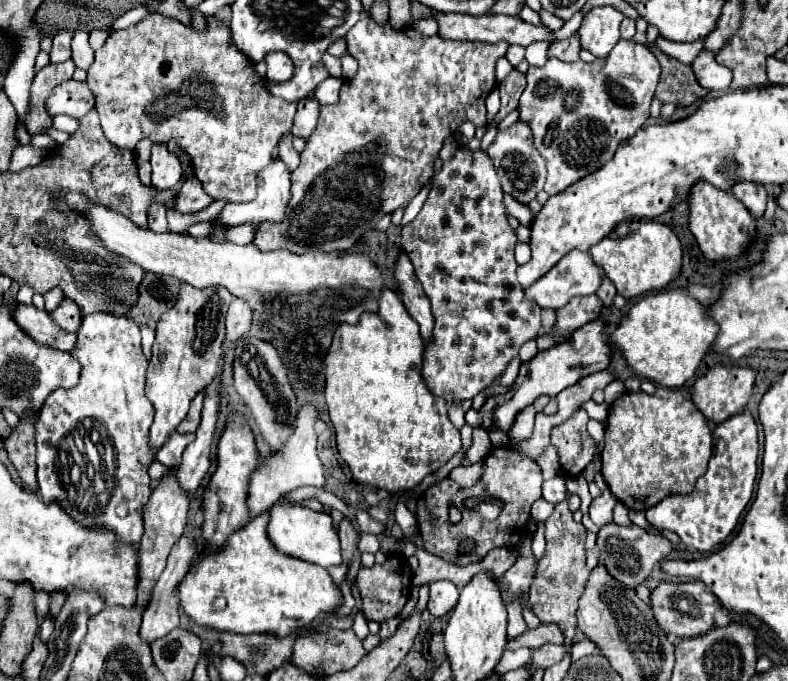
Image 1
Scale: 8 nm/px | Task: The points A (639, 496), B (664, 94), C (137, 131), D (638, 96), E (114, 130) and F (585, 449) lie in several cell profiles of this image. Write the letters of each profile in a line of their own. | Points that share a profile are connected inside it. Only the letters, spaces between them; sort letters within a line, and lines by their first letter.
A
B
C E
D
F

